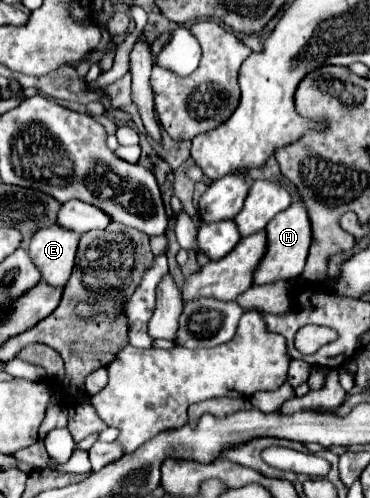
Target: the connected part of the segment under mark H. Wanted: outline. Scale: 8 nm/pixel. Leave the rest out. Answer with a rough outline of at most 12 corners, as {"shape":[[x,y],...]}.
{"shape":[[292,204],[266,228],[254,284],[294,280],[304,270],[310,224]]}

